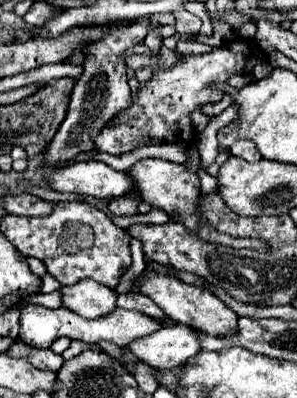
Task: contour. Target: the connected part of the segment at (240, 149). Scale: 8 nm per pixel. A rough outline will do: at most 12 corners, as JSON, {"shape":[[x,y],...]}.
{"shape":[[246,138],[234,142],[230,152],[248,162],[258,162],[262,156],[254,142]]}

